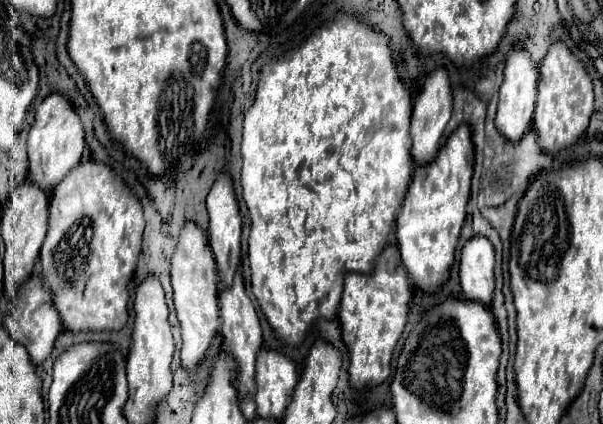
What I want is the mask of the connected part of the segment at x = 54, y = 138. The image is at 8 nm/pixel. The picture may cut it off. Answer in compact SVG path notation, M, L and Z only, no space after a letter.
M51 93L41 101L35 113L35 123L29 129L27 151L29 179L41 185L41 189L45 191L51 191L77 163L81 163L85 151L85 133L73 103L65 95Z

